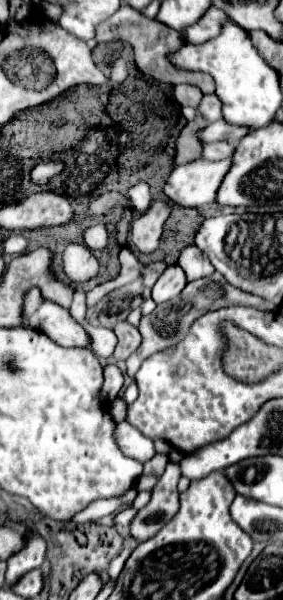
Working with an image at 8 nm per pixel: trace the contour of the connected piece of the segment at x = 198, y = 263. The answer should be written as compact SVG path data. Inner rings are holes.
M186 246L180 252L178 264L186 272L188 280L198 280L198 278L210 276L214 272L214 266L210 264L210 260L196 246Z

